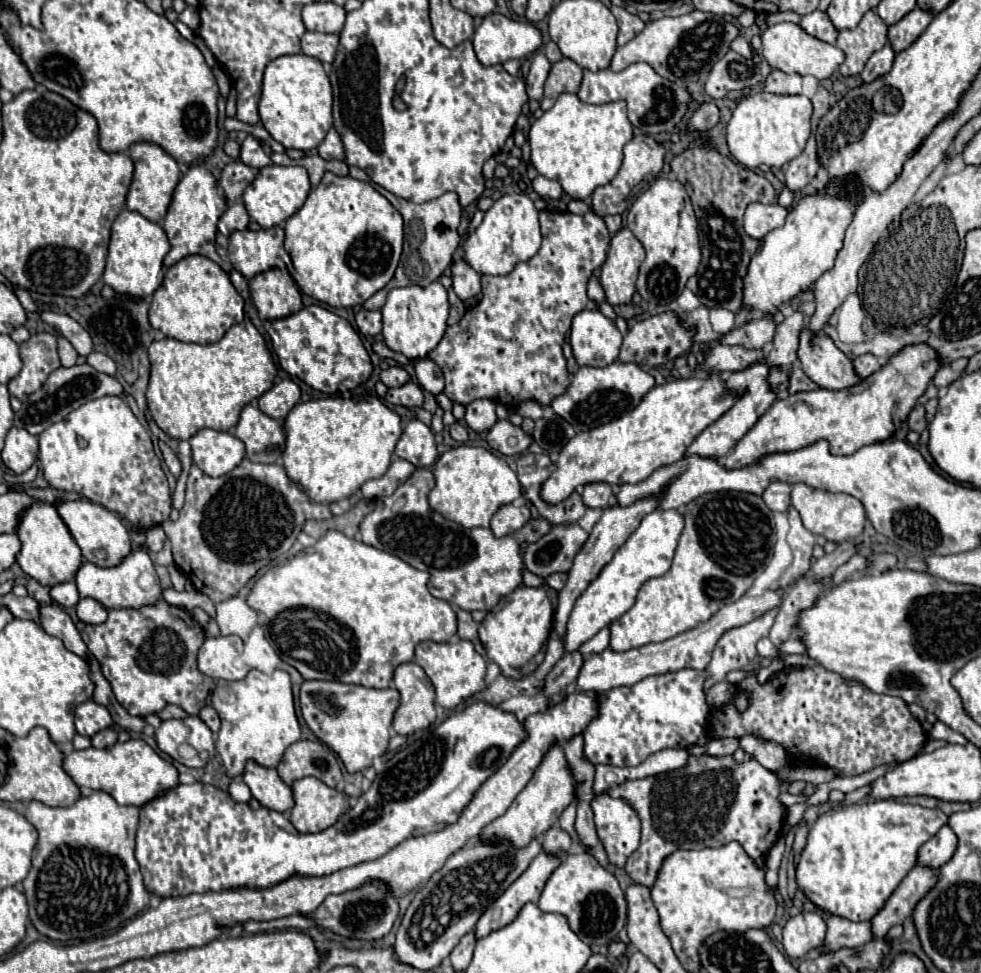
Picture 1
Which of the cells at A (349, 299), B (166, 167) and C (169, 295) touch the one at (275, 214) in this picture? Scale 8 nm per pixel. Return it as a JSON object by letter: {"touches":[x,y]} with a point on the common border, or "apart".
{"A":{"touches":[299,208]},"B":"apart","C":"apart"}

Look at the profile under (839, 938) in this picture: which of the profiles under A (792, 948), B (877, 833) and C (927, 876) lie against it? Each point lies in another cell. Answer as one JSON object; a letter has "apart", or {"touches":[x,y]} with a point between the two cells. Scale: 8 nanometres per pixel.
{"A":{"touches":[826,933]},"B":{"touches":[846,917]},"C":{"touches":[870,930]}}

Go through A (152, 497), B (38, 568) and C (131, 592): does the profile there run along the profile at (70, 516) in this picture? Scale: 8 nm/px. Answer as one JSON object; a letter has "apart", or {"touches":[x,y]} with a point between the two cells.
{"A":{"touches":[103,506]},"B":{"touches":[70,533]},"C":{"touches":[109,567]}}

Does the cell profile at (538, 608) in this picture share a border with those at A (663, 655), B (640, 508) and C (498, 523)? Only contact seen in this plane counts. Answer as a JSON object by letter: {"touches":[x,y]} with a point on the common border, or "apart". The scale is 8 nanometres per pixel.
{"A":"apart","B":{"touches":[552,616]},"C":"apart"}

